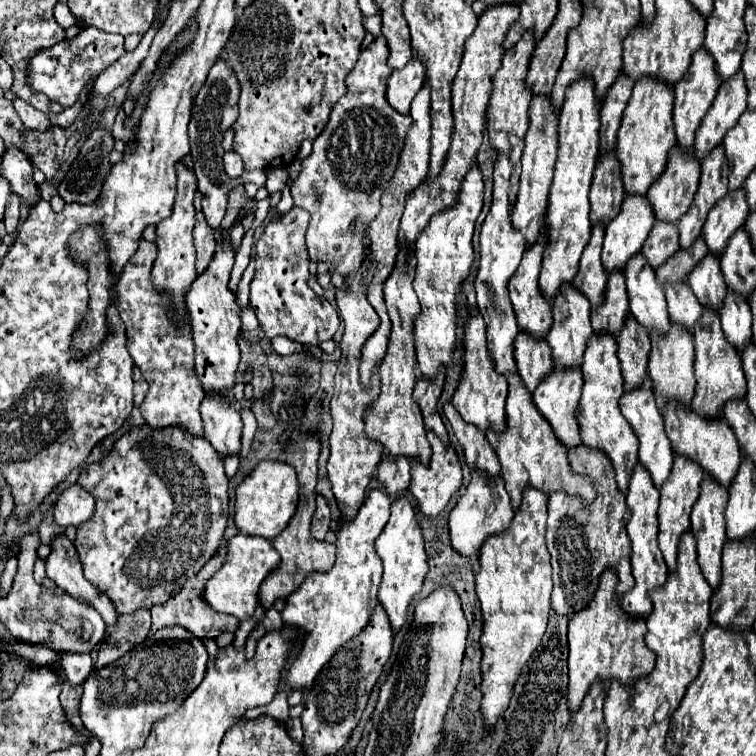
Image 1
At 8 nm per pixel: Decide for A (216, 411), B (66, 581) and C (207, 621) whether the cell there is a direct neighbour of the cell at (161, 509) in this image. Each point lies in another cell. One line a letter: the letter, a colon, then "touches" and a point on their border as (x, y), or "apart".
A: touches (211, 445)
B: touches (92, 582)
C: touches (190, 577)

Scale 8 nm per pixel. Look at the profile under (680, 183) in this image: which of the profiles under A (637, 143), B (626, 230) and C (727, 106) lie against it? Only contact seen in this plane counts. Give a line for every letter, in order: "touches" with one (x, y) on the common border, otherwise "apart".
A: touches (662, 173)
B: touches (651, 208)
C: touches (695, 157)

